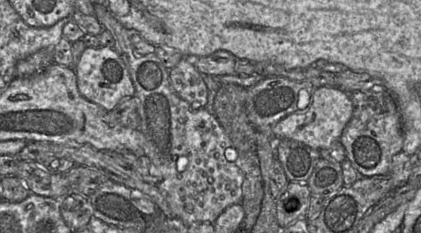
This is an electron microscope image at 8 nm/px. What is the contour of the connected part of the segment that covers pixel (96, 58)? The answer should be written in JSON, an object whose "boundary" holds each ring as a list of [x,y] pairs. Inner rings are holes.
{"boundary":[[[99,46],[86,47],[74,66],[79,93],[88,101],[106,111],[114,109],[121,101],[135,94],[129,72],[114,48]]]}

